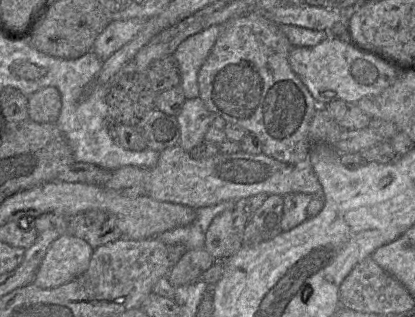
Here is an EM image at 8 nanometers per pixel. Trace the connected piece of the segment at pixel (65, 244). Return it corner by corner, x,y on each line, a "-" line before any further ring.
62,234
49,246
33,284
53,289
71,282
87,270
93,251
81,238

